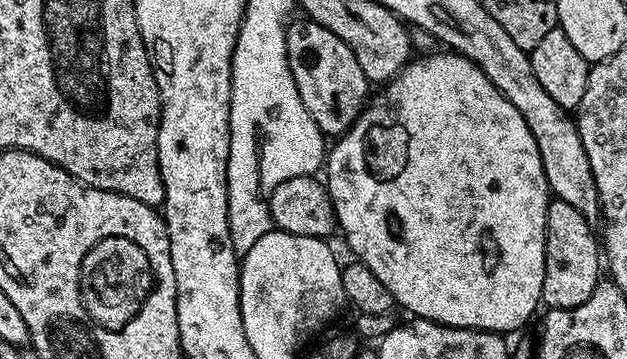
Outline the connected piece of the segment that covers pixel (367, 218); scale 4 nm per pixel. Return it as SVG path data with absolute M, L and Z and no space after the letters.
M451 50L417 55L377 92L380 93L377 96L375 93L365 104L360 117L326 152L328 197L332 199L336 211L339 231L345 232L344 240L356 255L353 257L365 264L374 273L374 278L390 290L393 301L412 312L408 314L413 317L451 328L473 328L501 334L509 334L515 328L522 327L535 314L536 307L542 304L540 295L546 274L546 214L550 199L546 170L542 170L542 154L538 154L538 142L534 142L534 134L530 134L526 118L518 114L516 107L500 93L494 82L490 82L490 78L486 78L486 74L482 74L476 63Z

